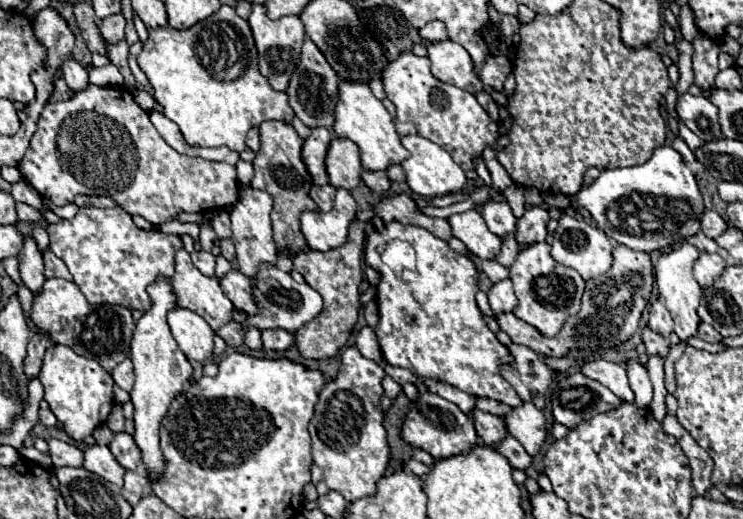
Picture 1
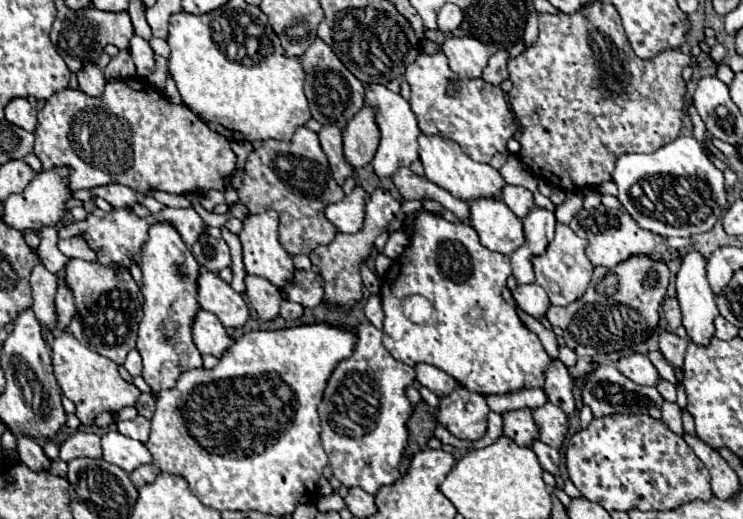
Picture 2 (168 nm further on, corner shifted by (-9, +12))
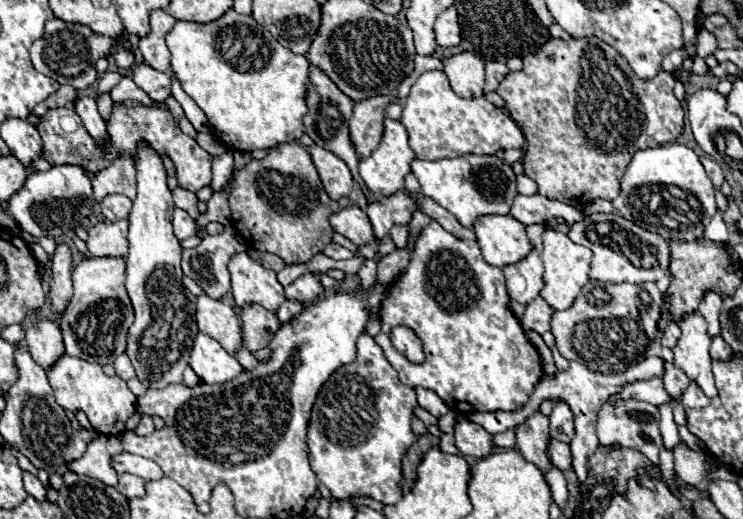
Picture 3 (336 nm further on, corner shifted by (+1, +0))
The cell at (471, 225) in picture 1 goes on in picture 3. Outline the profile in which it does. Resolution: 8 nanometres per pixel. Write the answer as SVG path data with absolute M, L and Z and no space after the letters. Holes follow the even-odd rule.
M480 216L474 224L482 256L492 266L510 266L528 252L532 252L532 242L526 236L526 226L512 216Z

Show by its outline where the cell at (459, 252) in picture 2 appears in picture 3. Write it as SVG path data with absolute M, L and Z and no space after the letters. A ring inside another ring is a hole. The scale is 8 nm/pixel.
M438 222L426 226L422 236L416 240L408 268L392 282L390 294L380 308L380 324L382 330L374 340L384 350L400 380L410 388L422 386L436 392L450 410L460 414L486 410L512 412L516 408L522 408L528 402L532 388L540 382L540 376L544 376L538 350L526 338L520 320L510 310L510 296L506 292L502 268L484 262L476 240L460 240L446 232ZM398 324L406 324L408 328L412 328L424 342L424 364L412 364L392 346L390 330Z

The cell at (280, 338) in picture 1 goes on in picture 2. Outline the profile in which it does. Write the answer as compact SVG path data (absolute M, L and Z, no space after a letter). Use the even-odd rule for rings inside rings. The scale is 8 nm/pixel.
M284 300L282 306L280 306L280 316L284 320L298 320L302 316L302 312L304 312L304 308L300 304L294 304L294 302L288 302L288 300Z

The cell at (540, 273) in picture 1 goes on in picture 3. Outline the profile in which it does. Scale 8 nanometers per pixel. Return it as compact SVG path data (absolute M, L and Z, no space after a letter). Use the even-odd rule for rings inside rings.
M546 230L544 232L544 250L542 250L542 262L544 262L544 290L540 292L540 296L554 308L554 310L566 310L572 306L572 302L576 300L576 296L580 294L582 286L590 280L588 278L588 270L590 270L590 260L592 260L592 252L576 242L572 242L566 234L562 232L554 232L554 230Z

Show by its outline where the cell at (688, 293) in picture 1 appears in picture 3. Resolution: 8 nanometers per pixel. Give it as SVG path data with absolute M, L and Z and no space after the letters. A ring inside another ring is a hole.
M688 314L678 324L682 336L674 348L674 364L694 380L706 396L716 396L714 376L712 376L712 358L708 354L710 338L706 332L706 320L702 316Z

